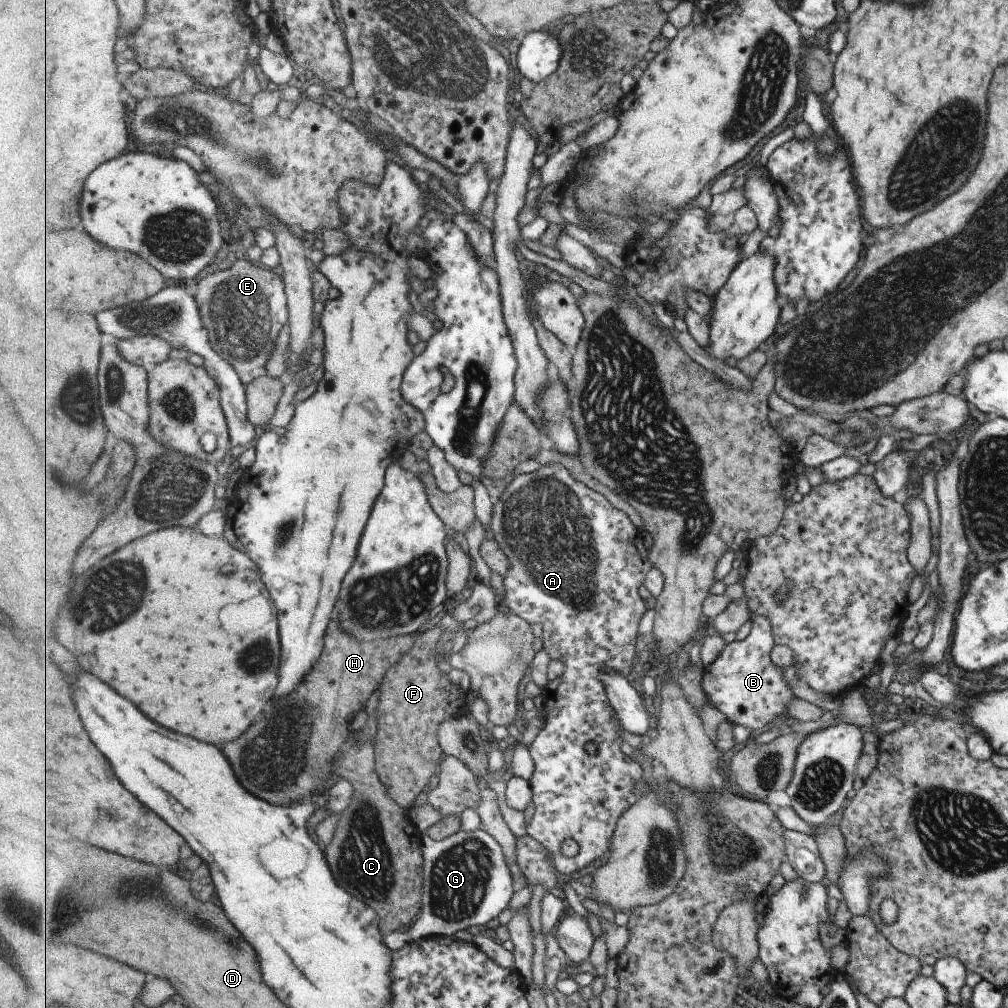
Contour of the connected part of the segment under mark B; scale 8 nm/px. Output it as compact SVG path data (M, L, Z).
M751 612L751 634L743 641L734 640L726 645L725 651L709 665L705 671L704 687L721 712L735 725L750 728L754 733L761 732L769 722L771 726L779 722L779 716L789 718L789 702L798 698L793 695L789 684L783 678L783 667L776 666L771 660L775 654L775 633L767 616Z

